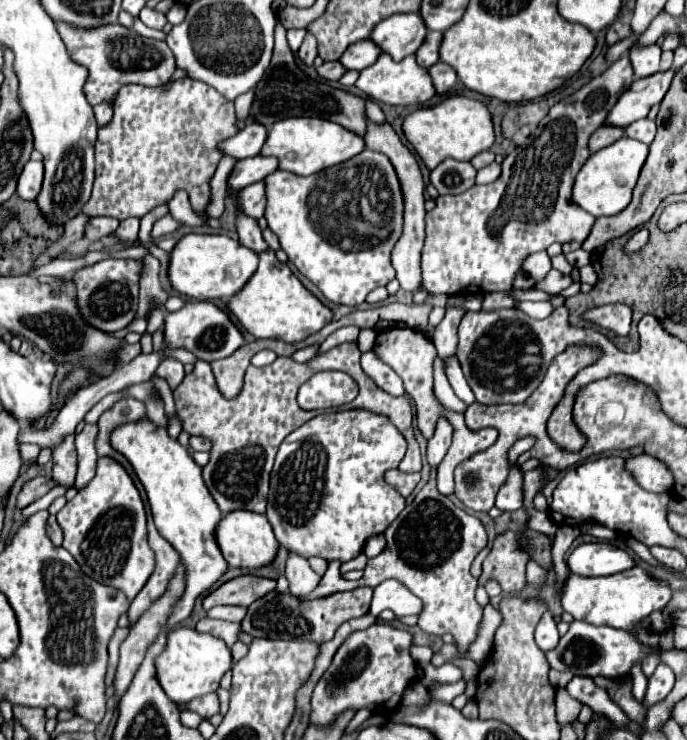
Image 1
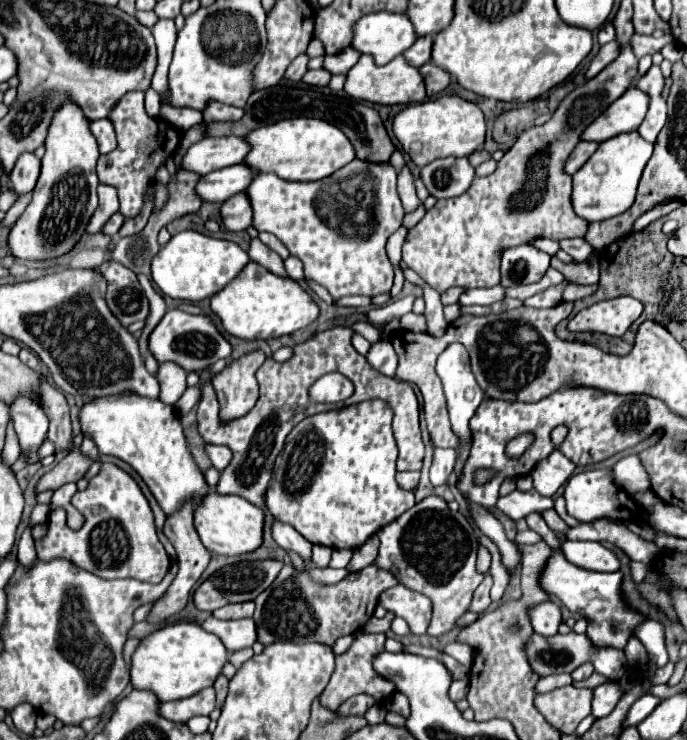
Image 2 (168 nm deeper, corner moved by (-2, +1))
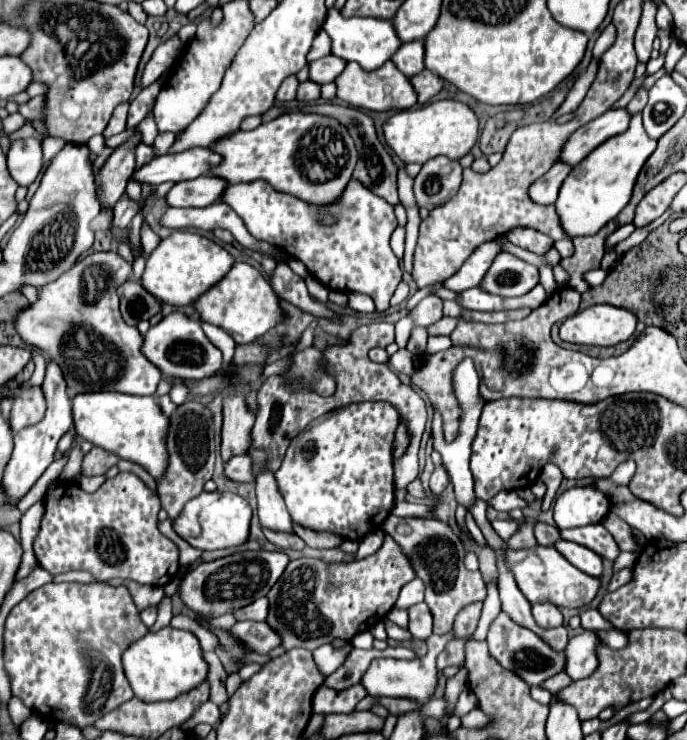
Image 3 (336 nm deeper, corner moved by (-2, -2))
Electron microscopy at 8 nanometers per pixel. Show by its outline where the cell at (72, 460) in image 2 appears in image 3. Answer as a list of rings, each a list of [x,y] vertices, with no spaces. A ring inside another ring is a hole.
[[[94,447],[90,453],[84,455],[84,463],[82,463],[82,475],[102,475],[106,473],[110,467],[114,467],[120,461],[120,457],[116,453],[108,453],[100,447]]]

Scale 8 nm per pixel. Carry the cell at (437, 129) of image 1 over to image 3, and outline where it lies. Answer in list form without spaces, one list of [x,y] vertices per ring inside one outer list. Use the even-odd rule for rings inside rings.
[[[442,99],[394,113],[384,123],[384,139],[406,165],[424,165],[428,159],[434,159],[438,155],[444,155],[448,159],[462,159],[466,153],[470,153],[478,139],[478,119],[468,105],[452,99]]]

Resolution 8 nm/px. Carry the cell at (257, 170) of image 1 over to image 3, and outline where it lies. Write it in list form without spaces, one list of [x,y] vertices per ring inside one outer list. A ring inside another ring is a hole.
[[[204,175],[200,179],[174,183],[174,187],[166,193],[164,199],[170,207],[208,207],[220,199],[224,189],[226,181],[214,175]]]

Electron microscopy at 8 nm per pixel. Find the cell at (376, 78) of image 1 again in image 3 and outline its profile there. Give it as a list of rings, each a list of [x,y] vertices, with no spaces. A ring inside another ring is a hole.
[[[392,61],[384,63],[376,71],[362,71],[356,63],[348,63],[346,69],[334,79],[336,97],[346,101],[352,107],[368,109],[368,111],[390,111],[390,109],[410,109],[416,105],[416,91],[410,87],[410,81],[404,73],[396,71]]]

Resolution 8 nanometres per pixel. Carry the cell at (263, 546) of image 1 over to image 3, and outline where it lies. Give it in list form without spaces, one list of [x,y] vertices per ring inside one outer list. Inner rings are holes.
[[[202,491],[198,497],[190,499],[184,505],[184,511],[180,511],[180,515],[172,521],[172,527],[192,547],[198,547],[202,551],[222,549],[222,547],[236,547],[248,539],[250,517],[252,517],[252,509],[248,501],[242,499],[240,495]]]

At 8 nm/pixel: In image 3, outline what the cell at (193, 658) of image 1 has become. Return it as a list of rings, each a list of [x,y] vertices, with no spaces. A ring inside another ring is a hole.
[[[164,627],[160,631],[148,631],[142,639],[134,641],[122,655],[122,665],[132,691],[142,701],[168,701],[184,691],[194,689],[208,677],[208,665],[202,659],[202,649],[198,639],[174,627]]]

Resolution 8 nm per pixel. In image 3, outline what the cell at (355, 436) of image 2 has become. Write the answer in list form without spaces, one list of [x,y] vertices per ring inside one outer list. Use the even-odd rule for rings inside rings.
[[[364,401],[322,415],[320,419],[312,421],[298,437],[294,437],[282,467],[276,471],[276,481],[292,521],[312,531],[330,531],[352,541],[360,541],[366,533],[370,533],[370,529],[380,529],[394,507],[392,441],[396,427],[398,413],[390,403]]]

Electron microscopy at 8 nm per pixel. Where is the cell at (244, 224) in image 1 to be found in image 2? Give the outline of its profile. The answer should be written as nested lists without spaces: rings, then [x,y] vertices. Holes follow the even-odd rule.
[[[256,238],[250,240],[248,256],[250,256],[250,260],[254,260],[254,262],[266,266],[270,272],[276,272],[278,276],[286,276],[286,270],[284,270],[284,262],[282,262],[282,258],[280,258],[276,252],[272,252],[266,244],[262,244],[260,240],[256,240]]]

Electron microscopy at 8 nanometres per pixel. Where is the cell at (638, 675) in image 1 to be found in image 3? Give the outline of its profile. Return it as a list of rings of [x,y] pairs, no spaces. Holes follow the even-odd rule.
[[[596,631],[596,635],[598,635],[598,639],[602,641],[602,643],[606,643],[610,649],[620,649],[620,647],[626,647],[626,635],[624,633],[620,633],[620,631]]]

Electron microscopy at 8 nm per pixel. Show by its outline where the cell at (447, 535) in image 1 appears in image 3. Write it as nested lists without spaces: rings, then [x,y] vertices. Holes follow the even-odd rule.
[[[388,515],[382,529],[390,533],[408,559],[414,565],[416,575],[426,583],[426,605],[434,617],[434,633],[444,635],[452,631],[452,623],[456,613],[466,607],[468,603],[484,601],[486,599],[486,583],[480,571],[468,571],[464,567],[464,545],[460,535],[448,523],[442,523],[434,517],[430,519],[414,519],[414,517],[396,517]]]

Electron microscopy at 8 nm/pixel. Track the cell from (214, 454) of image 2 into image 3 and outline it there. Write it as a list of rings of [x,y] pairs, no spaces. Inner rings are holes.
[[[238,455],[232,457],[226,465],[224,465],[224,473],[240,483],[252,483],[254,481],[254,473],[252,473],[252,457],[250,455]]]

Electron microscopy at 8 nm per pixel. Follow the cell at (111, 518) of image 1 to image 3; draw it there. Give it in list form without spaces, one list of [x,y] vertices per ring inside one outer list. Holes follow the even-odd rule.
[[[118,473],[114,479],[108,479],[98,493],[82,491],[76,481],[56,481],[56,485],[48,487],[44,495],[44,515],[40,521],[40,531],[34,539],[34,555],[38,559],[38,565],[50,575],[78,569],[92,573],[98,581],[120,577],[132,579],[142,585],[164,587],[178,575],[180,551],[174,541],[158,531],[158,511],[158,495],[134,473]]]

